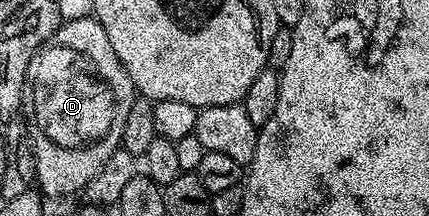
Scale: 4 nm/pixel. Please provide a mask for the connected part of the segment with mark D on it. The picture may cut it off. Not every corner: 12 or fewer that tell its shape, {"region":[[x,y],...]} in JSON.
{"region":[[92,16],[27,64],[23,122],[46,199],[84,191],[134,97]]}

